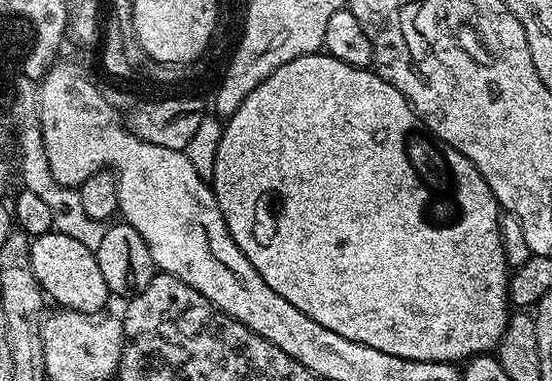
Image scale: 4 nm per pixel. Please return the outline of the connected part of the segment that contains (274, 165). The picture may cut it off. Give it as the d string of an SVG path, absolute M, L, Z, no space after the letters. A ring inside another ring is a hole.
M325 53L296 57L296 61L280 65L280 69L256 85L256 89L244 97L240 109L225 120L220 149L216 149L212 186L232 241L236 241L244 257L252 261L262 280L280 293L288 305L296 305L300 313L312 317L316 325L324 325L324 329L332 329L332 333L340 333L340 337L348 337L348 341L380 349L380 353L425 363L458 365L475 355L493 352L501 341L512 307L506 294L508 268L500 237L500 208L496 197L472 161L435 137L418 119L400 89L384 81L377 70L344 65L344 61Z

